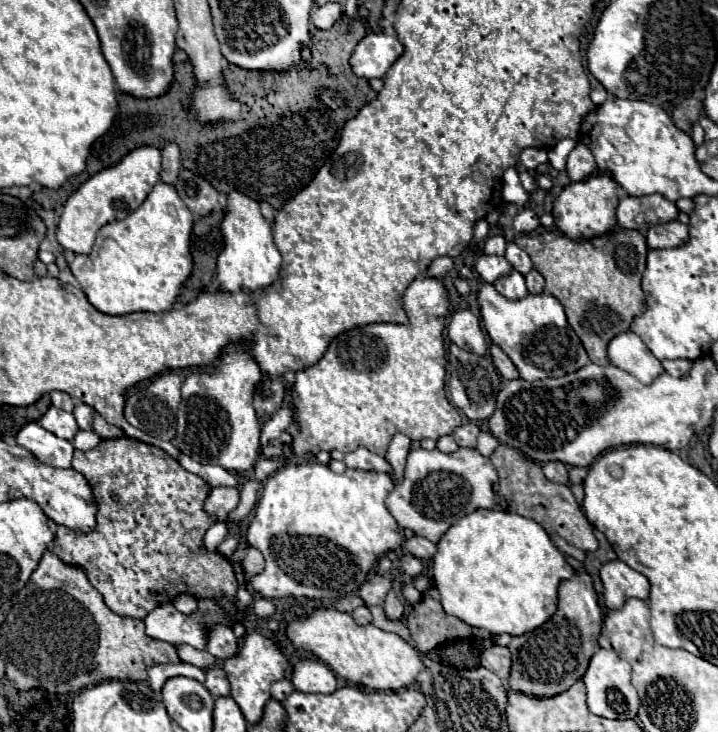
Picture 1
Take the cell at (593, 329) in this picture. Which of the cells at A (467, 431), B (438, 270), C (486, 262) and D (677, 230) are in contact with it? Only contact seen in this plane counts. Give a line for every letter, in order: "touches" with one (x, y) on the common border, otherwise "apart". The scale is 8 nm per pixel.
A: apart
B: apart
C: apart
D: touches (646, 241)

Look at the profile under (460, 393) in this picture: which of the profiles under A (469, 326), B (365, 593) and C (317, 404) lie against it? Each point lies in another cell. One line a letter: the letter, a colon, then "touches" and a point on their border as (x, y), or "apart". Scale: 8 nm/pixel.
A: touches (467, 350)
B: apart
C: touches (446, 388)

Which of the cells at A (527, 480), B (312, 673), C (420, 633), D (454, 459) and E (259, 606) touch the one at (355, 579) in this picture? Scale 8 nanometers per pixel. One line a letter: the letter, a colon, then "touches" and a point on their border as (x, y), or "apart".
A: apart
B: apart
C: apart
D: touches (389, 510)
E: touches (267, 598)

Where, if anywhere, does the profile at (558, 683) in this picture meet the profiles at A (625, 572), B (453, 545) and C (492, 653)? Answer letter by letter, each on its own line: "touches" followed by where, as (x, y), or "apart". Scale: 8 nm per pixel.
A: touches (601, 604)
B: touches (555, 610)
C: touches (511, 663)

